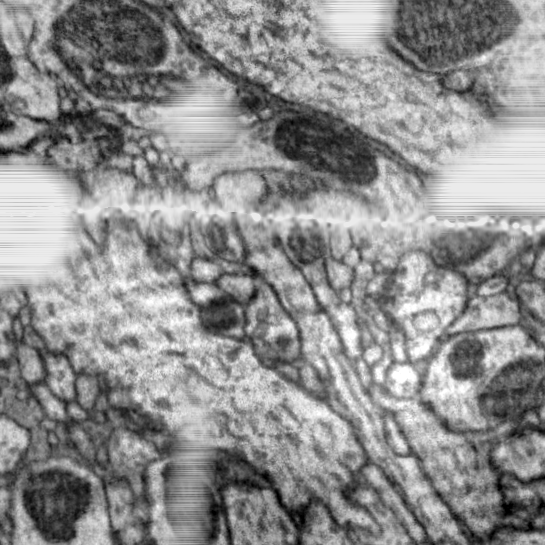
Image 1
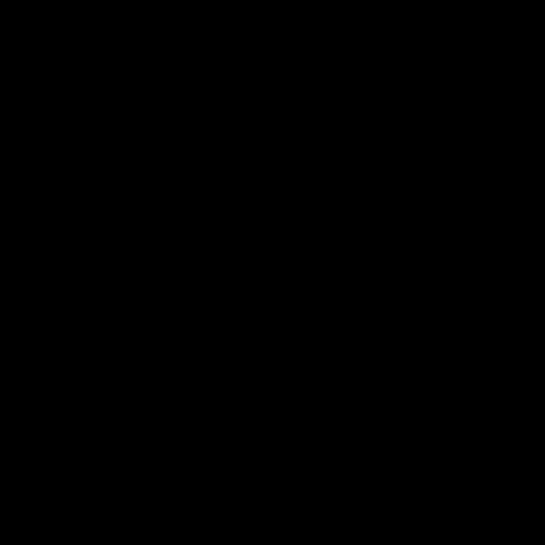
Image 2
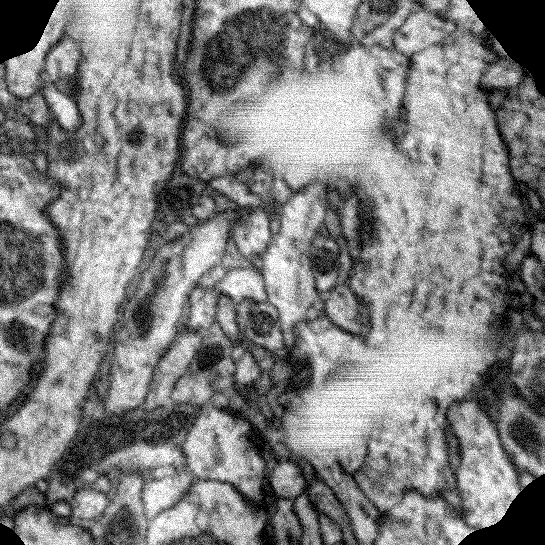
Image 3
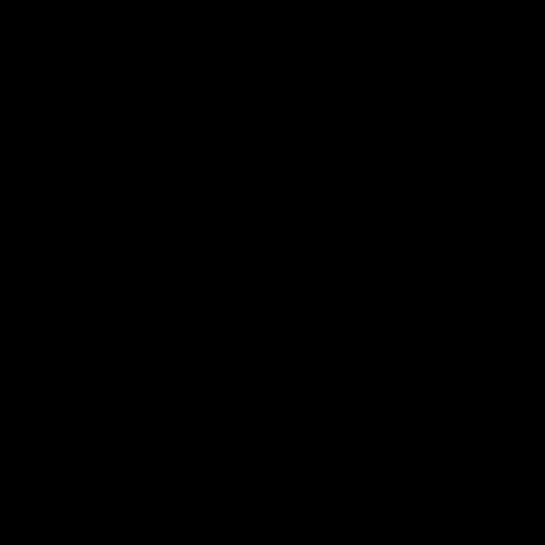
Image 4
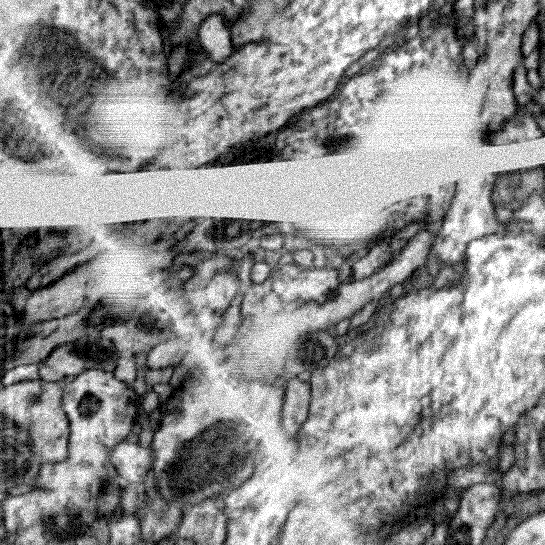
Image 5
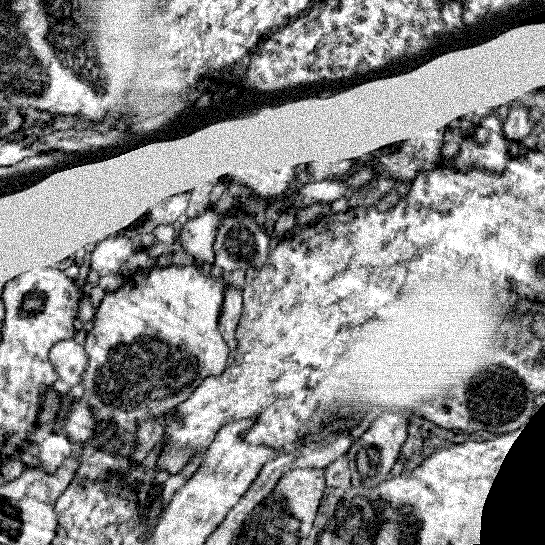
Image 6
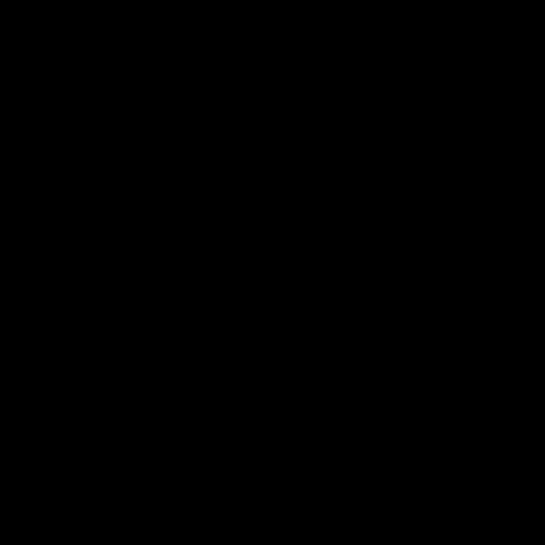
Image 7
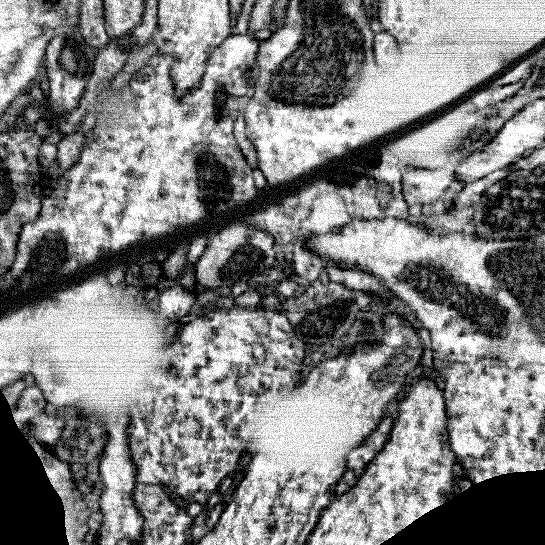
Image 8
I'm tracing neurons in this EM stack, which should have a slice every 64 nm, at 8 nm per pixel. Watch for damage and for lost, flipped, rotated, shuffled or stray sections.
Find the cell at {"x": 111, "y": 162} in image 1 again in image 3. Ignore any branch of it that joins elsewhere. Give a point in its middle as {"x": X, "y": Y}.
{"x": 373, "y": 79}

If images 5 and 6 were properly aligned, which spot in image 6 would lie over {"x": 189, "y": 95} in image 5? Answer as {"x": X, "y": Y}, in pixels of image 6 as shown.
{"x": 165, "y": 10}

